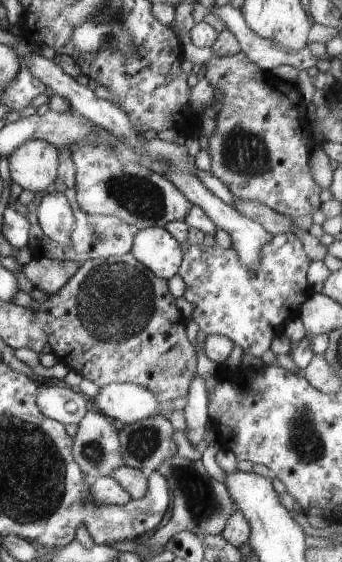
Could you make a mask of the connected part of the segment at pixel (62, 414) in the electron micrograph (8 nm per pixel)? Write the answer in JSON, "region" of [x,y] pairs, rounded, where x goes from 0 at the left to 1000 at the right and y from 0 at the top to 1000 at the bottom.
{"region":[[[126,685],[108,698],[105,719],[135,744],[187,758],[205,753],[225,756],[266,726],[266,708],[205,689]]]}

